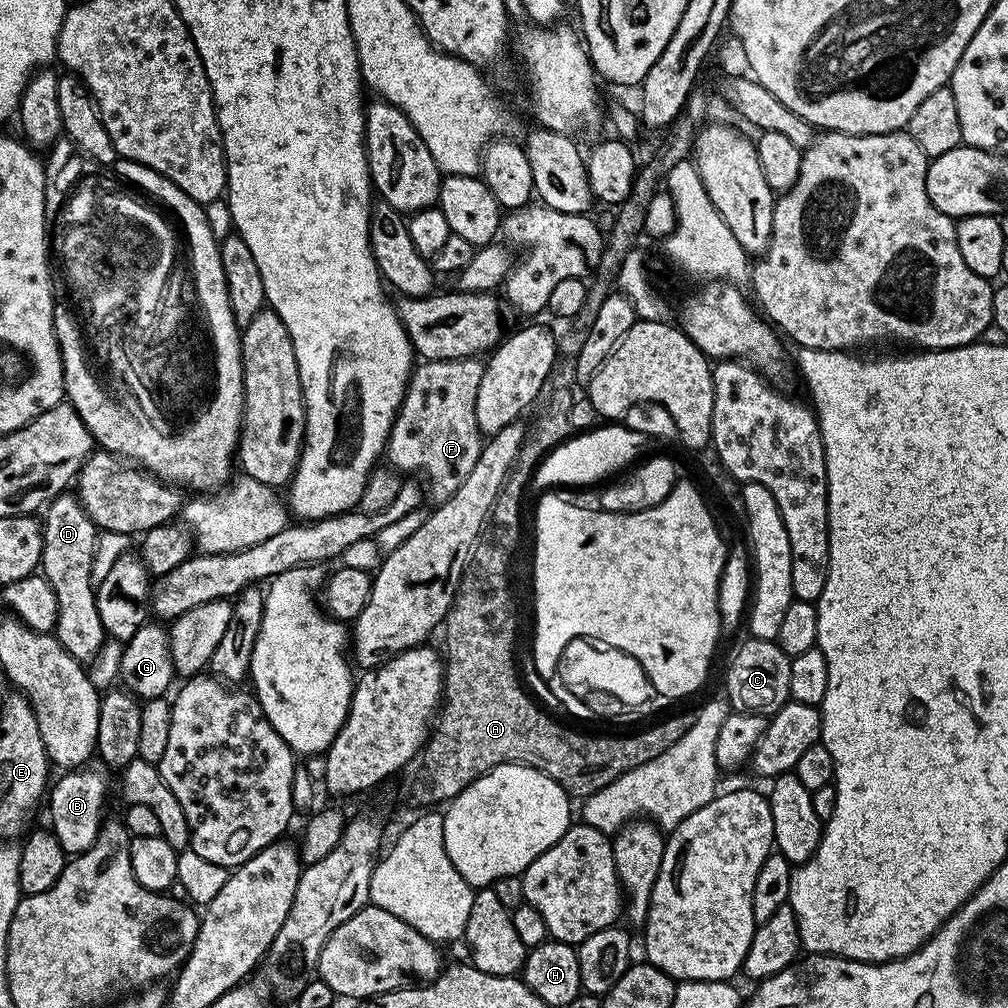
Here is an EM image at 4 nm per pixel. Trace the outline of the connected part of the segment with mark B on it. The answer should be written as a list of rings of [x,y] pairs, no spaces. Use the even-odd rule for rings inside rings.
[[[85,766],[63,773],[60,781],[51,785],[46,796],[46,808],[48,804],[48,816],[53,834],[62,842],[62,850],[72,858],[80,856],[94,842],[100,833],[100,825],[106,819],[104,803],[108,800],[108,780],[99,772],[99,767]]]

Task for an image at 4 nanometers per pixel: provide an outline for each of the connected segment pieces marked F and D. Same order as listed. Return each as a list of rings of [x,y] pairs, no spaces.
[[[479,359],[470,360],[424,360],[417,363],[412,369],[412,377],[408,379],[408,389],[404,395],[404,401],[400,407],[400,414],[397,416],[392,433],[388,439],[386,449],[386,460],[389,460],[391,467],[400,474],[416,474],[416,471],[425,472],[428,475],[426,479],[426,492],[429,497],[433,496],[433,501],[439,502],[450,498],[450,494],[454,494],[454,490],[458,490],[458,486],[462,486],[462,482],[466,482],[470,470],[474,470],[474,462],[478,462],[478,454],[484,449],[485,441],[482,439],[482,433],[478,426],[478,414],[476,413],[476,403],[478,402],[478,386],[482,382],[482,374],[484,373],[484,364]]]
[[[61,494],[47,505],[42,516],[42,527],[44,545],[40,568],[44,579],[54,590],[54,598],[58,598],[58,618],[54,635],[73,658],[81,662],[91,662],[99,656],[106,643],[102,618],[98,618],[96,589],[92,583],[92,567],[98,539],[96,523],[88,517],[75,495]]]

